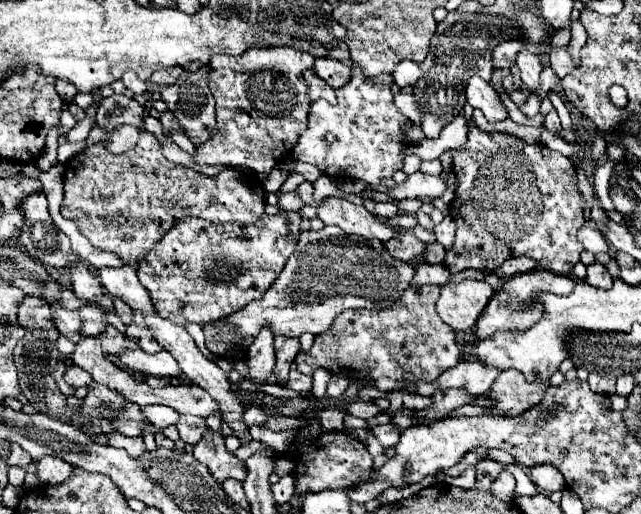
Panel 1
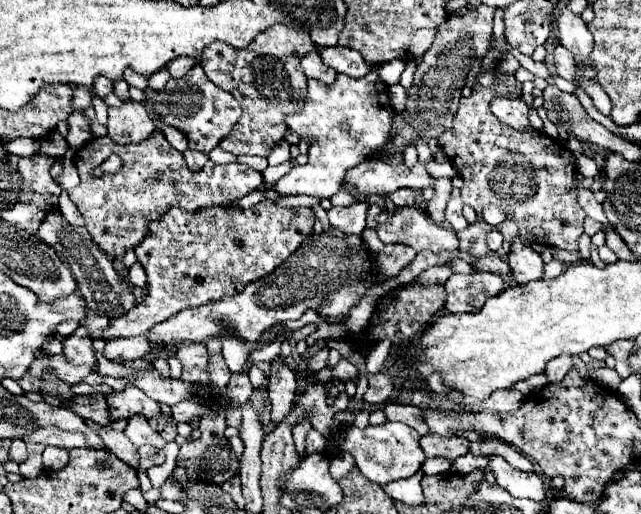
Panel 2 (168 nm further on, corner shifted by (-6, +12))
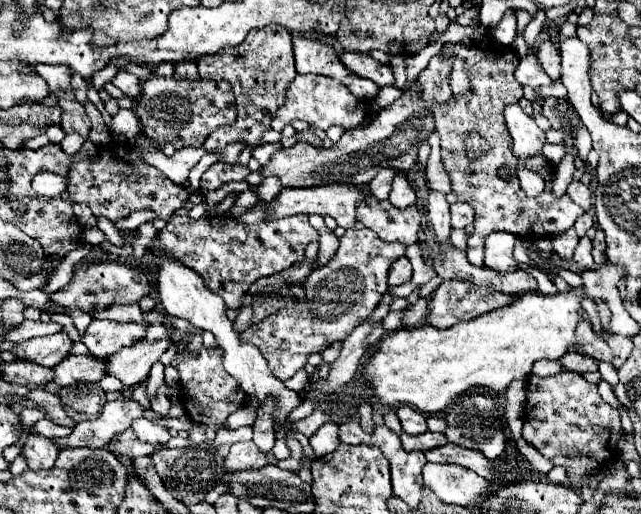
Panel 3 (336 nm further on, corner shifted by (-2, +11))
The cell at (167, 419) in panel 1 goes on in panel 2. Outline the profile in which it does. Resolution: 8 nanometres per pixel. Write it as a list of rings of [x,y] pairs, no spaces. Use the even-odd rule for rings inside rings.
[[[128,386],[124,392],[108,394],[106,404],[108,404],[108,412],[110,412],[112,422],[122,420],[122,418],[130,418],[134,414],[142,414],[146,418],[160,416],[158,402],[144,396],[144,392],[140,392],[140,388],[136,388],[136,386]]]

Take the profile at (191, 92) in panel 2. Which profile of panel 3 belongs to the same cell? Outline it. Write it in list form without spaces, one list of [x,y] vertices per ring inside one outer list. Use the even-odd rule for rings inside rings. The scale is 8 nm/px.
[[[152,77],[142,85],[136,115],[142,123],[142,135],[158,143],[158,147],[168,141],[174,143],[176,149],[202,147],[204,139],[212,131],[236,121],[236,103],[232,87],[226,81],[180,81],[174,77]]]

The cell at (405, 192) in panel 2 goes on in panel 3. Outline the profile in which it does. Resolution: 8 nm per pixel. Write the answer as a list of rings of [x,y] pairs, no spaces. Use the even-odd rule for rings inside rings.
[[[398,173],[398,175],[394,177],[394,181],[392,181],[390,203],[392,203],[394,207],[398,207],[398,209],[406,209],[406,207],[410,207],[410,205],[416,203],[416,193],[414,193],[410,181],[408,181],[402,173]]]

